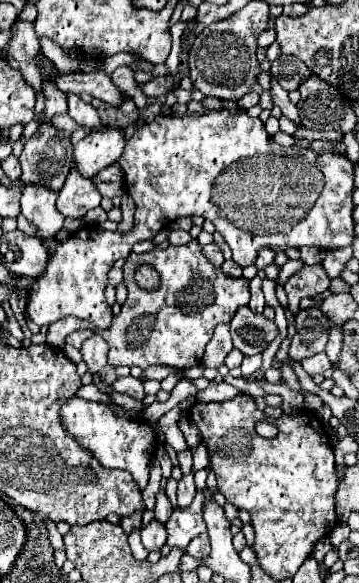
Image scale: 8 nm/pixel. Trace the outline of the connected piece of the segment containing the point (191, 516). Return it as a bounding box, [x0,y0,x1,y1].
[166,490,206,550]

